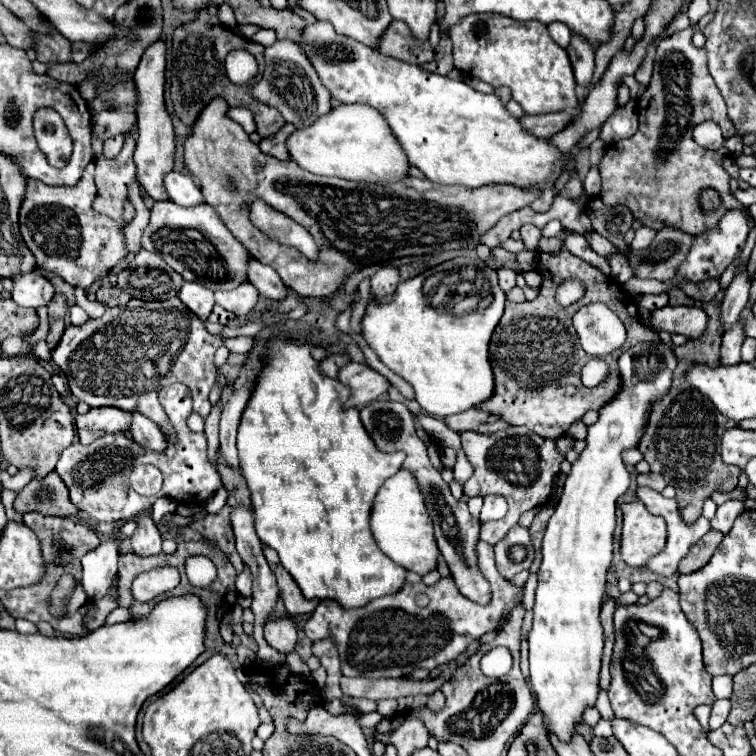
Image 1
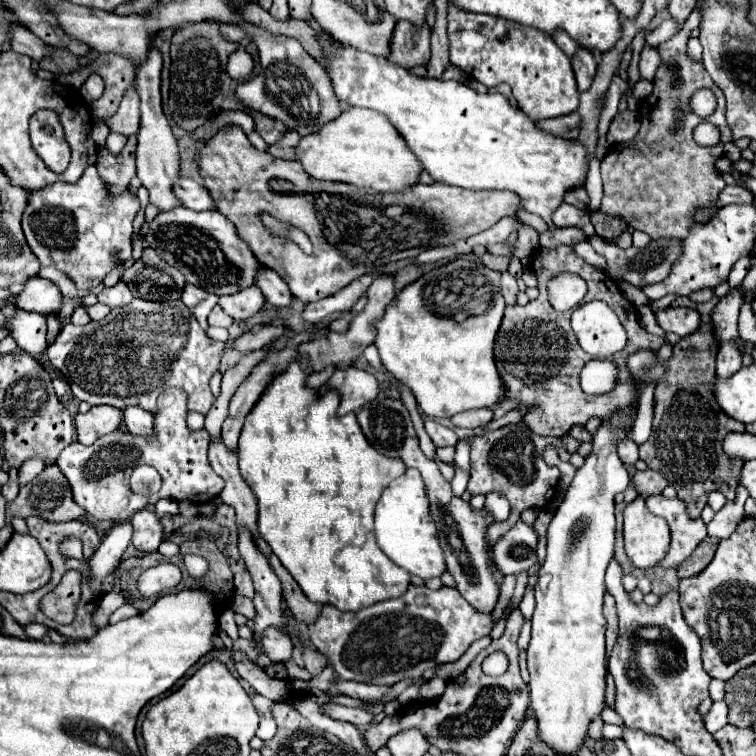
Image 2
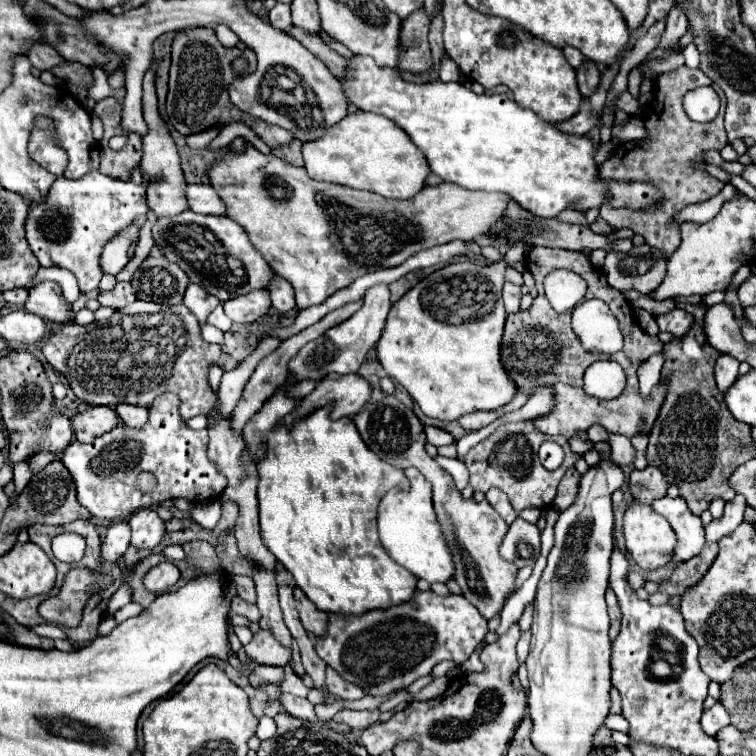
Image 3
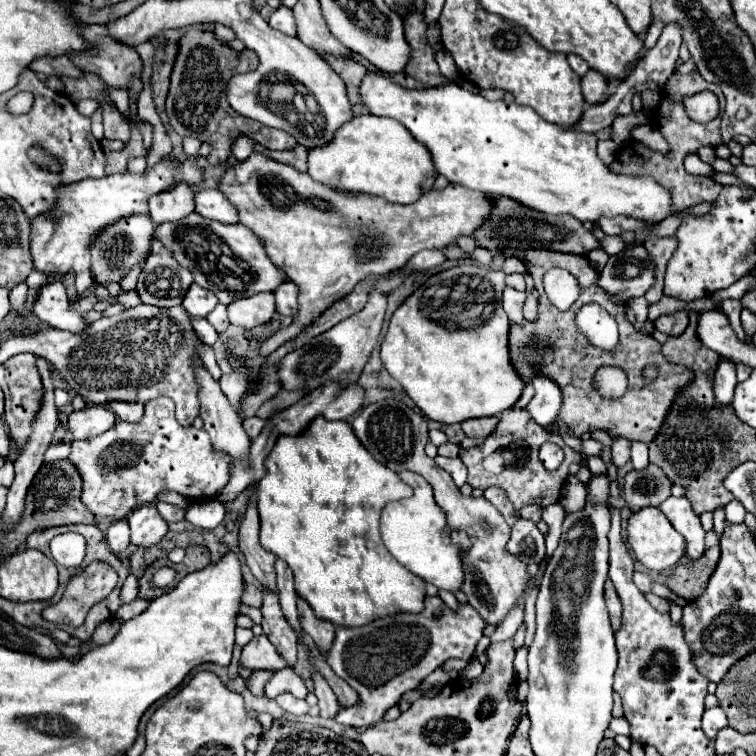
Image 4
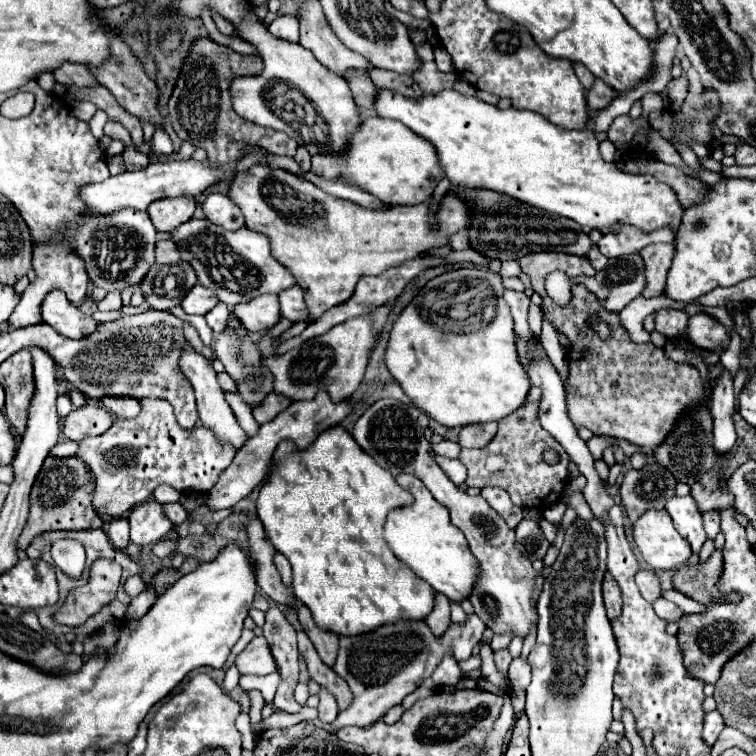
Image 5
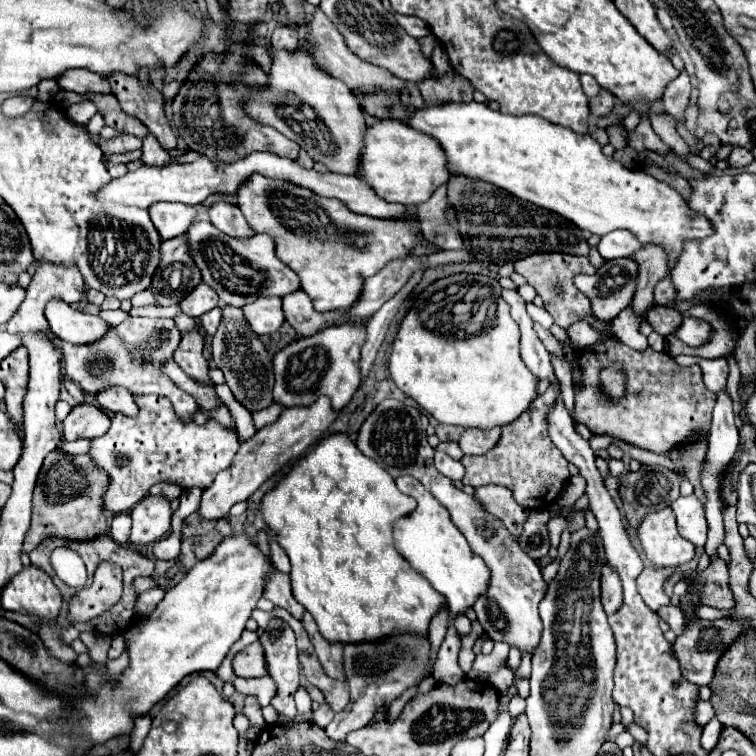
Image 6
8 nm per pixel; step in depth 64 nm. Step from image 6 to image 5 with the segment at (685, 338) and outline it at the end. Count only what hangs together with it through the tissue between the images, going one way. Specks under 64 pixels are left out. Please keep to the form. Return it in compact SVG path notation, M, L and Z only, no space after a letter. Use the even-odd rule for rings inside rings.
M696 314L688 318L684 338L688 344L704 350L726 350L730 340L724 326L706 314Z

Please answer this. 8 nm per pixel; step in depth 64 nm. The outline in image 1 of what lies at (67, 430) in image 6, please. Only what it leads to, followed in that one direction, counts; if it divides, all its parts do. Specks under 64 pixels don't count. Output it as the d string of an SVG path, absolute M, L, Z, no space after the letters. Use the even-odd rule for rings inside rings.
M104 406L104 408L90 408L86 414L76 416L76 428L82 444L90 444L104 434L116 434L128 430L130 412L120 408Z

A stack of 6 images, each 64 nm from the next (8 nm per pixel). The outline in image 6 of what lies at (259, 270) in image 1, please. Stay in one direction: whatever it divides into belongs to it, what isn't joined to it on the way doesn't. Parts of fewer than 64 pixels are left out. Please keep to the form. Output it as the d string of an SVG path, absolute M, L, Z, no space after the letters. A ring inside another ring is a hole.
M300 290L292 292L282 298L284 300L284 314L290 326L296 330L298 336L314 336L326 326L338 326L338 324L356 324L356 326L366 326L370 318L352 318L344 312L316 312L310 296Z

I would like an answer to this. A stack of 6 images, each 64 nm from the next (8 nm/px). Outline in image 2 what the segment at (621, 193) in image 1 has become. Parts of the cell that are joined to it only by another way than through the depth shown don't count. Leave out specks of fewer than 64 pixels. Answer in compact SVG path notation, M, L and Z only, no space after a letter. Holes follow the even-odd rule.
M682 28L668 42L658 46L662 66L654 76L652 94L640 104L642 128L632 142L610 150L600 164L604 180L600 212L622 218L634 230L646 232L650 240L684 240L694 222L690 214L696 208L712 208L712 200L716 200L716 194L726 186L714 166L714 160L724 154L724 144L732 140L732 132L724 118L726 100L708 72L704 72L704 66L688 60L688 34L690 32ZM700 88L710 88L718 98L716 112L706 118L720 130L720 142L716 146L700 146L692 138L692 132L702 118L692 114L688 102Z

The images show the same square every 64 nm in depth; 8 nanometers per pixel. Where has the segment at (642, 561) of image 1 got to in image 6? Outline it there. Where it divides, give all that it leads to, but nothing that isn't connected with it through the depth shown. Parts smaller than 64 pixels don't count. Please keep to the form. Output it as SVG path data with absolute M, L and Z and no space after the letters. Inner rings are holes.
M672 508L646 516L638 528L638 540L646 552L646 558L658 568L686 564L696 554L694 544L678 534Z

